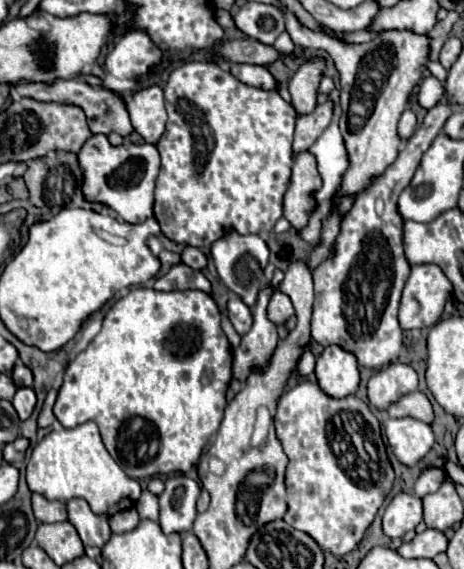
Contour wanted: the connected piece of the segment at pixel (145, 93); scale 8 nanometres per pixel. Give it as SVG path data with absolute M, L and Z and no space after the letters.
M149 84L139 88L133 98L127 102L127 112L135 132L149 144L157 144L161 134L165 132L167 112L163 90L157 84Z

